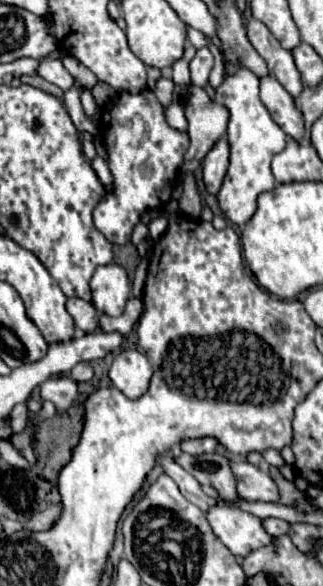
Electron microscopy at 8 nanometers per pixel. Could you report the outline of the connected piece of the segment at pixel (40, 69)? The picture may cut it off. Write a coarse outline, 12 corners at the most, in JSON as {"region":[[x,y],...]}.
{"region":[[43,58],[37,74],[61,90],[69,90],[75,78],[61,58]]}

